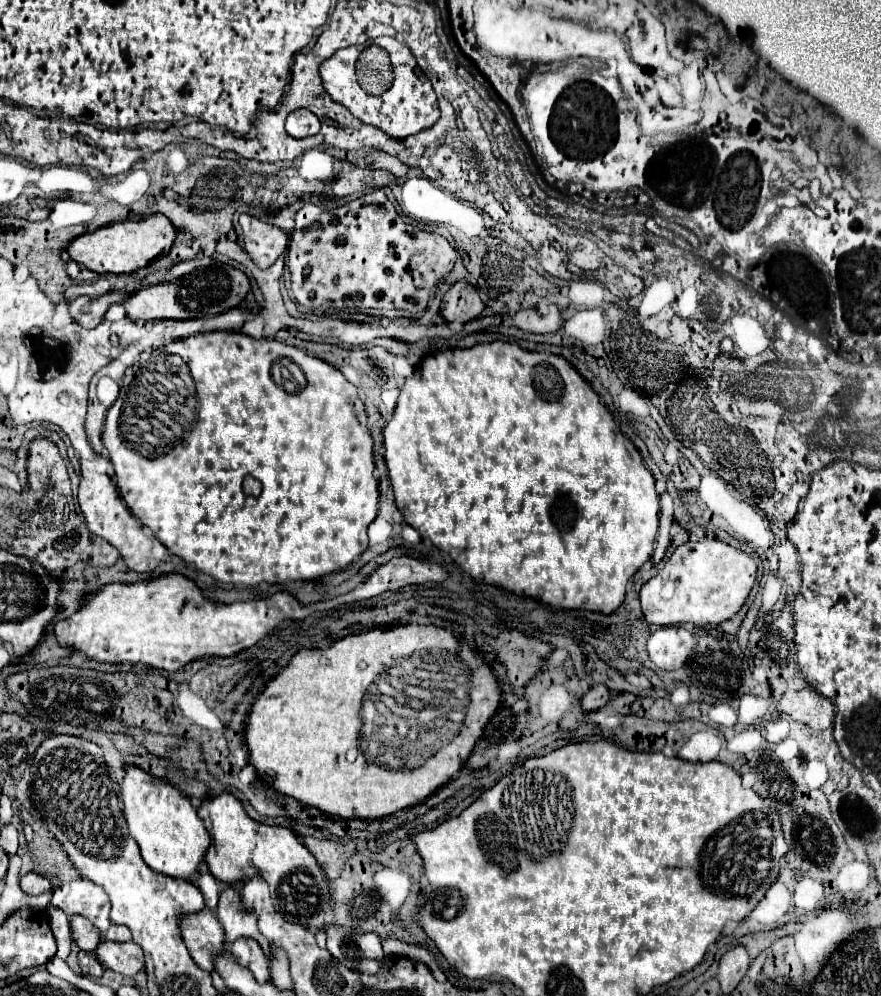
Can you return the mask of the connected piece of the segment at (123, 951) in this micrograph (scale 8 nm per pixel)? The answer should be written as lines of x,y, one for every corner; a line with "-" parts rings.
101,941
95,949
99,963
121,975
135,975
143,969
143,951
133,941

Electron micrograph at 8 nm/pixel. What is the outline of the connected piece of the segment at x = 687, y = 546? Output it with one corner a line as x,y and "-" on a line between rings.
717,539
687,541
679,545
657,577
641,587
641,607
653,625
705,625
731,619
745,603
757,575
751,555

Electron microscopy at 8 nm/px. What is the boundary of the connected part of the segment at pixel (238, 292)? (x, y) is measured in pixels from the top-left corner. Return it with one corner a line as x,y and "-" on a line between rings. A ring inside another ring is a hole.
213,263
209,267
199,267
181,279
159,283
151,287
143,287
131,293
123,307
131,319
153,321
153,319
197,319
197,317
211,317
223,313
227,309
237,307
245,295
249,293
249,279
237,267
227,263
-
221,301
221,303
219,303

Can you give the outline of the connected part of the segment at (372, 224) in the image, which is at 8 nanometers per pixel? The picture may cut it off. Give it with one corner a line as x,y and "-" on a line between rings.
379,189
369,195
363,195
359,199
353,199
341,207
329,209
321,201
307,201
303,209
295,217
295,229
289,233
277,225
265,223
255,215
241,213
239,225
243,229
245,237
245,251
253,259
257,267
271,267
277,257
283,255
283,251
289,245
289,271
291,271
291,291
293,297
313,313
325,311
329,307
345,309
345,307
375,307
375,309
409,309
413,313
419,313
427,307
427,301
431,297
433,287
437,281
443,281
445,275
451,271
457,251
449,245
449,241
439,233
427,233
427,231
409,231
409,225
401,221
399,213
395,211
395,205
387,199
387,195

